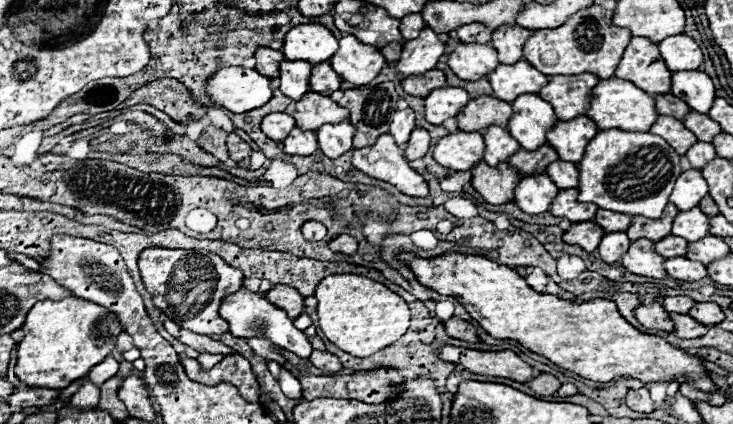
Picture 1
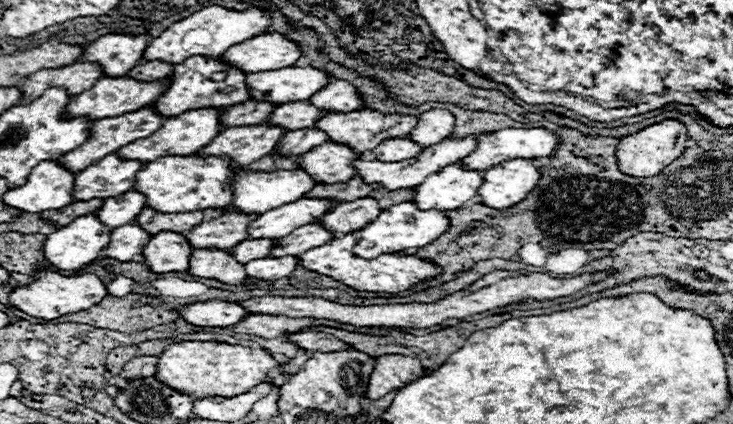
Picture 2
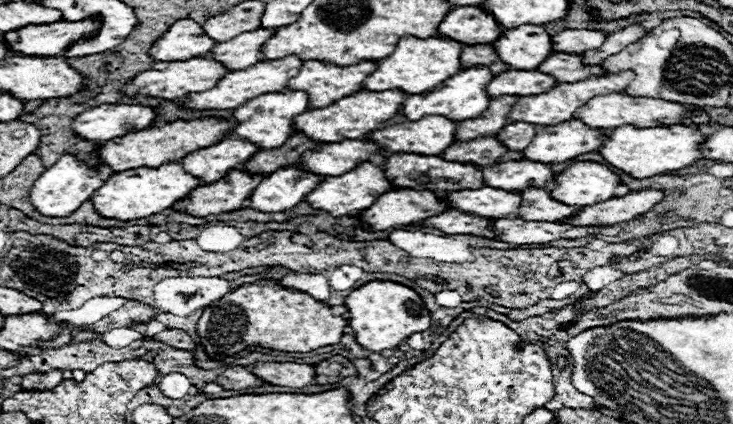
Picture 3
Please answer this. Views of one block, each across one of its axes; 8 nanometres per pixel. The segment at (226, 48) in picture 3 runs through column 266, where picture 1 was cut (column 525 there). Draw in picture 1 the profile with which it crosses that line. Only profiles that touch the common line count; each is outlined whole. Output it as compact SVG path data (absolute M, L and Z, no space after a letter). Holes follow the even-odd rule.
M500 26L492 30L490 46L498 52L500 64L514 64L522 60L522 44L532 32L520 26Z

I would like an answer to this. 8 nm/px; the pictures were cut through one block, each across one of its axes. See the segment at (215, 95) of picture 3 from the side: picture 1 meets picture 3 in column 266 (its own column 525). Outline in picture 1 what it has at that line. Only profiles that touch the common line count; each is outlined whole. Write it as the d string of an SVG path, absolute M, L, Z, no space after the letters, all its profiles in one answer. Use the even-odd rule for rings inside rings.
M520 60L516 64L500 64L492 74L488 74L488 82L492 84L496 98L512 102L520 94L536 94L548 82L548 76Z

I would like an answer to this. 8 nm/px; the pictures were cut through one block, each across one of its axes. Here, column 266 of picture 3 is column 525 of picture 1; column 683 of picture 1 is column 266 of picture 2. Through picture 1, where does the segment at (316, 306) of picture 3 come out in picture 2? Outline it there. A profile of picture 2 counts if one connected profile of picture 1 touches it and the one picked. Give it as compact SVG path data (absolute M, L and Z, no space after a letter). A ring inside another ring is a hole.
M178 342L170 344L158 358L156 378L182 394L192 394L196 398L204 396L236 396L264 382L266 374L280 364L264 348L246 348L220 342Z

